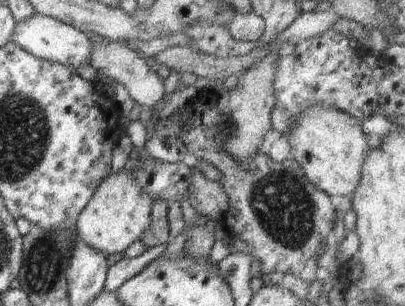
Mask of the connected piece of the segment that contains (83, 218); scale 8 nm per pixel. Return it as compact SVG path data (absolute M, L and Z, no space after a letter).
M128 159L123 170L103 177L93 197L77 218L76 231L79 239L85 245L101 251L105 256L125 252L132 243L139 241L145 229L149 229L152 199L139 187L137 179L133 177L133 169L137 167L139 160L135 162Z

